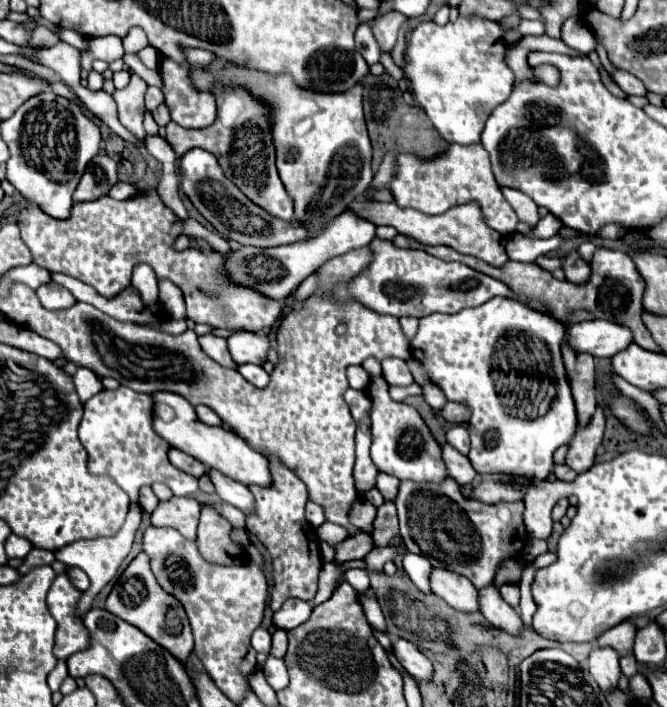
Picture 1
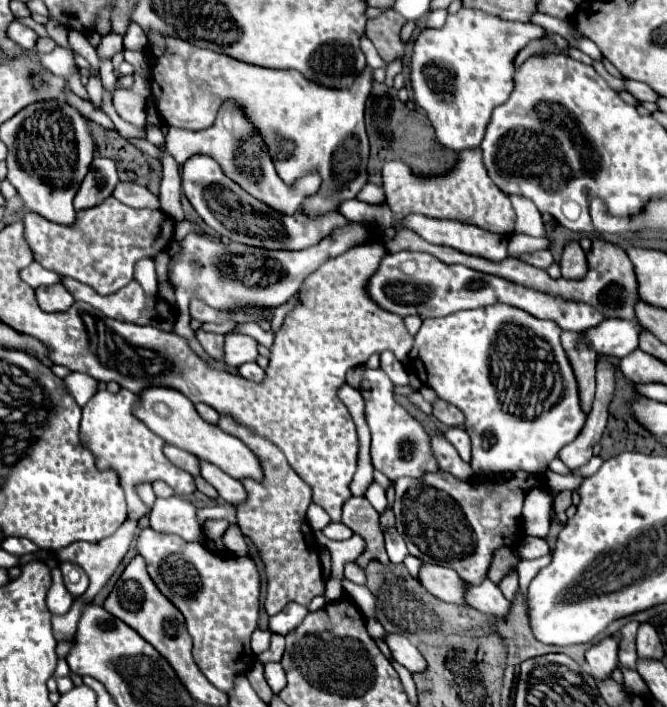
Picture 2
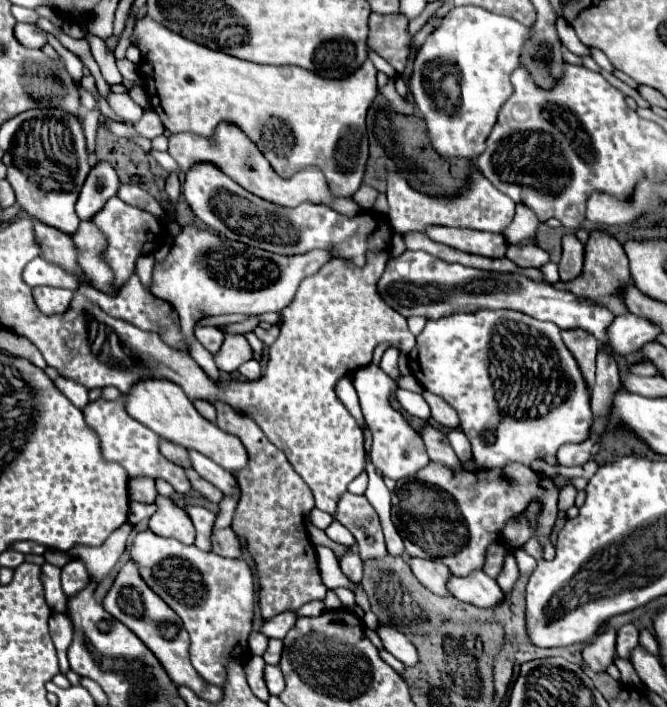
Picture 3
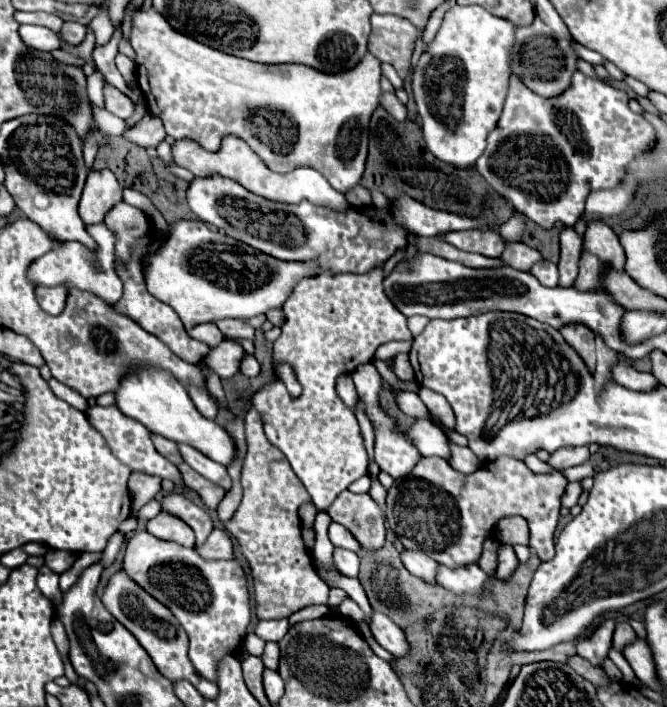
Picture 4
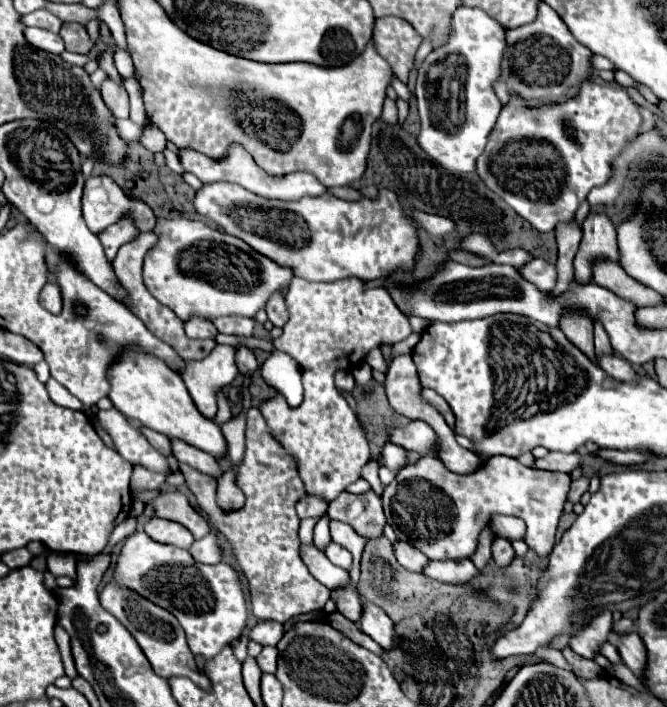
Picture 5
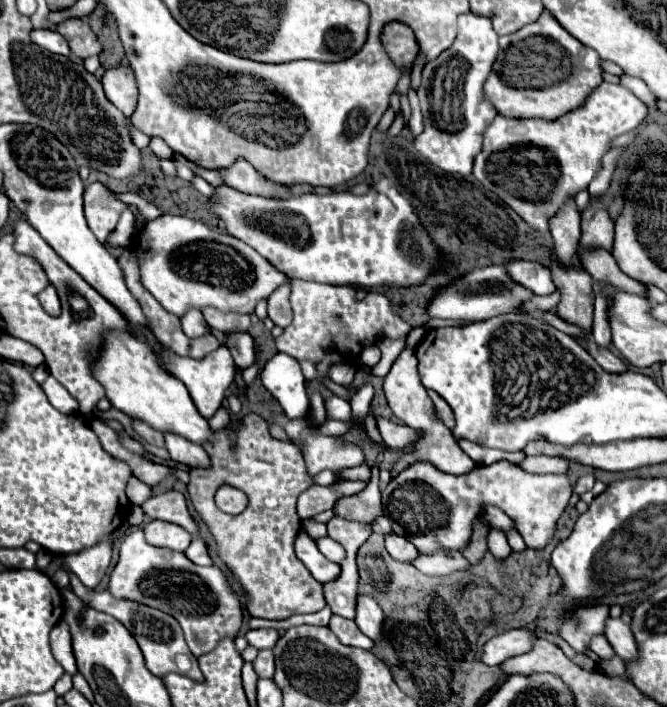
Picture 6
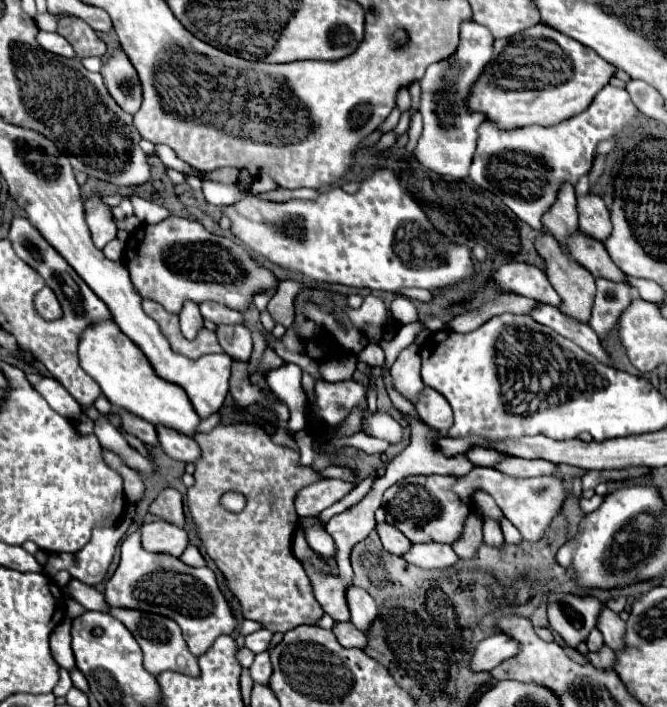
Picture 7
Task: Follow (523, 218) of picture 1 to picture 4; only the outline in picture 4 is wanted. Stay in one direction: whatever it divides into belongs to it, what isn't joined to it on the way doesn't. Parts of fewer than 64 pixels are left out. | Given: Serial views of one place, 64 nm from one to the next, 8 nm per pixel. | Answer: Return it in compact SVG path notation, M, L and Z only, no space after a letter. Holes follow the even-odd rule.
M520 214L514 216L512 220L508 220L508 222L500 228L500 234L502 234L506 240L510 240L510 242L518 242L520 236L522 236L522 232L524 232L524 220L522 220Z

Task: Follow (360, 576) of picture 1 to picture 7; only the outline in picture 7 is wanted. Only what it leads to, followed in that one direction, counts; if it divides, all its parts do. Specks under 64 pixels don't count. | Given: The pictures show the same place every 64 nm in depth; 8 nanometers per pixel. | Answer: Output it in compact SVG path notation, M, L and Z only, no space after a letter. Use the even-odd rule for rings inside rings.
M308 526L304 528L304 536L306 536L306 542L308 546L322 554L322 556L334 556L334 540L328 536L328 532L324 530L324 526Z

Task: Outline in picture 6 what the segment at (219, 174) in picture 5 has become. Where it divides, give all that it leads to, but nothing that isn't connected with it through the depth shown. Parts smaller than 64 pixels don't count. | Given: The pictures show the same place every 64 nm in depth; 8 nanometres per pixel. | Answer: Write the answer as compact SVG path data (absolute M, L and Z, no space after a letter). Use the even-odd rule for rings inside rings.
M238 160L230 168L224 168L222 172L224 172L226 184L244 194L258 194L266 198L288 198L288 196L296 196L296 194L300 196L312 190L312 186L308 184L296 184L296 186L274 184L264 176L260 176L246 160Z

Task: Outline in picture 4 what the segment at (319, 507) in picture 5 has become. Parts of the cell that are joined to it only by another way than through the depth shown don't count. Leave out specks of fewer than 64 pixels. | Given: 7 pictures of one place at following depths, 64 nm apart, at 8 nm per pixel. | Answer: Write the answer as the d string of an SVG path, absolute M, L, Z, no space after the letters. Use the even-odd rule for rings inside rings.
M312 502L302 504L302 506L300 506L300 520L302 520L306 526L312 526L312 524L314 524L314 518L316 518L318 512L320 512L320 510L318 510Z

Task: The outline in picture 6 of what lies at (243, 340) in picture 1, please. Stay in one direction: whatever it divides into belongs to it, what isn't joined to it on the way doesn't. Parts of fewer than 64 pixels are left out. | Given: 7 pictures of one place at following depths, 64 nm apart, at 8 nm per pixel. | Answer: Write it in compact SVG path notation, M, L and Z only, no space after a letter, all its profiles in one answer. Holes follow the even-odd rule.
M156 340L156 344L150 344L150 350L156 354L156 358L160 360L160 364L164 366L164 370L168 370L168 374L172 374L174 378L178 378L180 382L184 382L184 386L188 388L198 412L204 418L212 418L212 414L222 406L224 400L224 392L228 390L228 386L234 380L236 374L236 366L232 364L232 354L228 352L228 348L220 346L216 352L210 352L208 356L194 360L194 358L184 358L174 354L168 348L162 348L162 344Z

